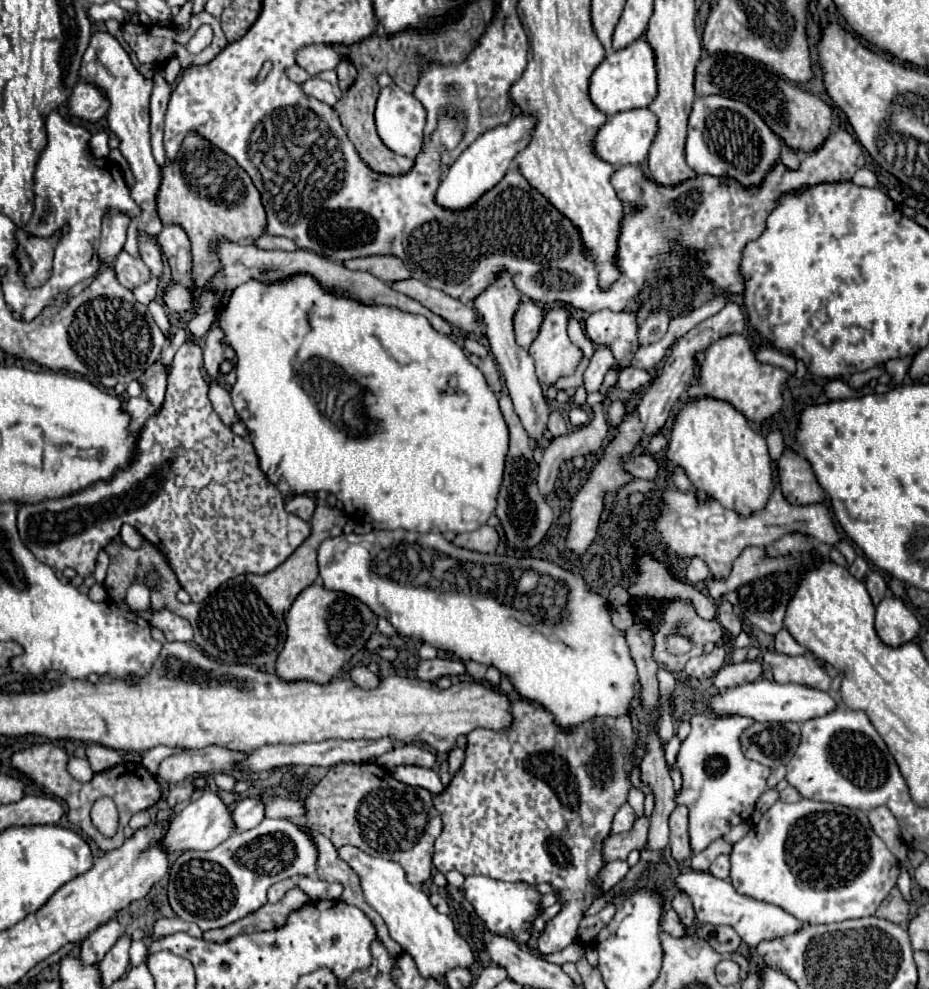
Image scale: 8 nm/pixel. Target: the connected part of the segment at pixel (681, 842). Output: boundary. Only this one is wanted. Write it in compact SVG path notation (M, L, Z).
M678 805L670 815L670 849L676 861L684 861L692 855L688 839L688 807Z

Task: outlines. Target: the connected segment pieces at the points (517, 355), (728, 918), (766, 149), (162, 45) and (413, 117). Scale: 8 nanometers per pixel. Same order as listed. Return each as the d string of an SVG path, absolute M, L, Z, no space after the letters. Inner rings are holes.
M502 273L498 277L498 281L494 285L490 285L474 303L476 311L482 315L484 323L486 323L486 337L488 337L488 343L490 343L490 351L496 359L496 363L500 365L500 371L504 375L504 383L506 383L506 389L514 401L514 409L524 425L524 429L528 431L528 435L540 443L542 437L544 437L544 431L546 431L546 423L548 423L548 415L550 415L550 409L548 409L548 403L546 403L546 397L542 393L542 387L540 387L540 381L534 373L534 359L530 357L530 353L526 349L522 349L518 343L516 343L516 337L514 337L514 313L520 305L520 293L516 291L514 283L512 283L512 277L508 273Z
M708 871L684 873L676 879L676 885L680 891L688 893L690 899L694 901L694 911L702 925L706 925L706 923L730 925L748 947L758 947L762 941L772 941L772 939L778 939L784 935L792 935L802 927L802 921L798 921L796 917L786 913L782 907L776 907L776 905L764 903L764 901L756 901L748 895L740 895L728 879L726 881L716 879Z
M722 95L698 97L688 123L686 161L700 175L732 177L740 187L756 191L760 179L780 161L780 139L748 105Z
M200 13L200 15L192 15L192 17L190 17L188 27L186 27L186 41L178 41L178 37L176 37L176 29L174 29L174 27L162 27L162 25L122 23L120 31L122 31L124 41L126 41L126 43L130 45L130 49L136 53L136 57L138 57L140 63L154 63L156 67L162 67L168 59L176 57L176 59L180 61L180 65L182 65L182 71L188 69L188 67L196 67L196 65L204 65L204 63L212 61L212 59L214 59L214 57L228 45L228 41L224 43L224 33L222 33L222 29L220 29L220 19L216 19L216 17L208 15L208 13ZM202 23L208 23L208 25L214 29L214 39L212 39L212 43L210 43L202 53L190 57L188 51L186 51L186 43L188 43L188 39L196 33L196 29L198 29Z
M388 85L380 91L378 103L376 103L376 129L382 143L388 149L392 149L396 155L414 159L420 153L422 141L424 141L424 123L426 123L426 111L414 95L404 93L398 85Z

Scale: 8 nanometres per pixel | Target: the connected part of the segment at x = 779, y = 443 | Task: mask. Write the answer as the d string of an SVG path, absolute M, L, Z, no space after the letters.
M774 429L774 431L768 433L766 441L768 441L770 457L772 457L772 459L780 459L780 455L782 455L782 451L784 451L784 437L782 437L782 433L780 433L778 429Z

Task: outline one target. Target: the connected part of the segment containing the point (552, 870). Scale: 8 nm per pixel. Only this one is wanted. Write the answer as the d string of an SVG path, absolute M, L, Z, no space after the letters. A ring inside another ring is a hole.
M518 699L514 703L514 709L512 709L512 715L514 715L514 721L508 729L504 731L492 731L492 729L474 729L472 733L468 733L468 745L466 745L466 761L462 765L462 769L452 777L450 781L450 787L446 791L442 791L440 795L434 797L434 807L440 811L442 815L442 821L444 821L444 829L440 833L440 837L436 839L436 851L434 851L434 865L440 873L448 873L452 869L456 869L458 873L462 873L464 877L466 875L488 875L488 877L494 877L494 879L500 879L500 881L524 881L524 883L548 883L556 893L558 893L558 901L562 903L562 909L560 913L550 919L540 937L538 937L538 947L542 953L553 953L564 949L576 940L578 923L582 921L584 917L584 911L592 905L594 899L600 897L600 889L598 889L598 873L604 869L606 861L602 857L602 847L604 847L604 839L610 835L610 825L612 825L612 819L616 815L616 811L620 809L622 803L626 803L626 795L632 787L630 783L630 769L632 769L632 755L630 755L630 747L634 743L634 731L632 731L632 721L630 717L596 717L584 725L580 725L576 729L576 733L572 735L564 735L556 729L556 723L552 719L552 715L536 705L536 703L530 703L526 699ZM558 815L564 825L554 825L550 827L552 823L552 817Z

